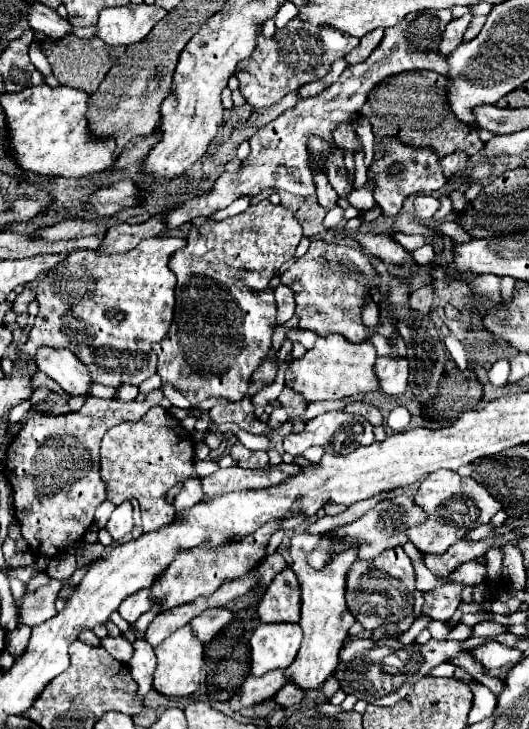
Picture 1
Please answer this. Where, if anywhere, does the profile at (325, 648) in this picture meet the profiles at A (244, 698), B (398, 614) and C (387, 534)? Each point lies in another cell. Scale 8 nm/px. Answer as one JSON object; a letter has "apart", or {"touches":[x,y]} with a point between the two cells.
{"A":{"touches":[285,675]},"B":{"touches":[345,591]},"C":{"touches":[332,554]}}

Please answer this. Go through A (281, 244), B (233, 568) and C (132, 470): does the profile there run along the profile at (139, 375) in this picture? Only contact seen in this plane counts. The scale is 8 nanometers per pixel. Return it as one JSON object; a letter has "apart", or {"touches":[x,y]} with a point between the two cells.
{"A":{"touches":[174,304]},"B":"apart","C":"apart"}

